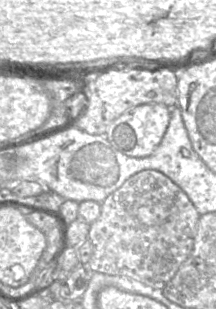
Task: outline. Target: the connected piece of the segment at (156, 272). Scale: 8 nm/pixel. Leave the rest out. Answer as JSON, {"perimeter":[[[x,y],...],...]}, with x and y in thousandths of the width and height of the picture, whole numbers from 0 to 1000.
{"perimeter":[[[718,550],[653,553],[468,657],[458,702],[417,725],[407,773],[426,786],[426,828],[403,867],[417,880],[597,896],[755,939],[884,822],[921,706],[875,638],[787,576]]]}

